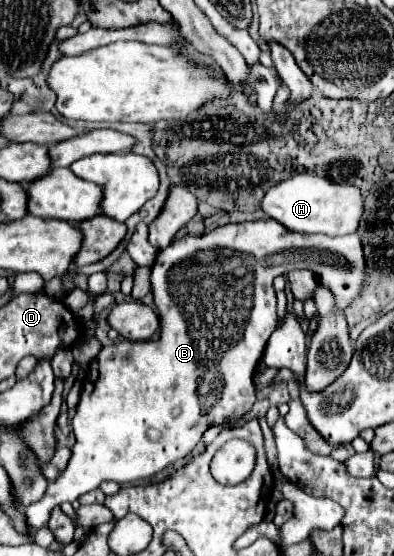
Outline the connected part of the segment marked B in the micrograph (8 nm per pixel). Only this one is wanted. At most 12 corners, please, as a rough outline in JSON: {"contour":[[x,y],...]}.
{"contour":[[269,218],[185,234],[161,336],[101,348],[49,522],[105,480],[189,456],[255,404],[273,278],[363,294],[359,234]]}

